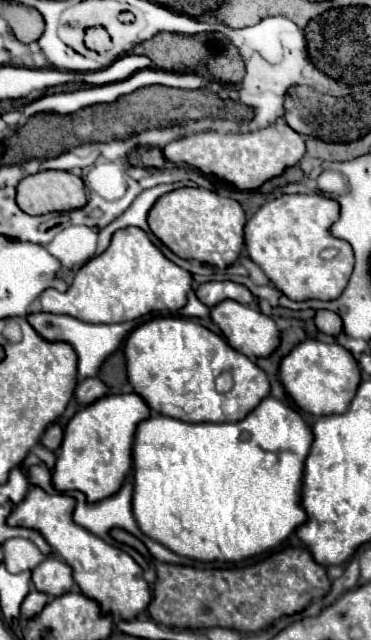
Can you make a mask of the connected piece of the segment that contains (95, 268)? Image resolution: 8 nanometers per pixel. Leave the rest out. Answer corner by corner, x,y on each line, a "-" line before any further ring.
127,227
113,233
111,245
91,261
87,261
77,273
73,283
65,293
59,293
55,289
45,289
41,293
41,307
49,313
63,313
71,315
75,319
87,321
87,323
123,323
133,321
137,317
143,317
153,311
179,311
187,303
187,293
191,291
193,277
189,271
181,269
173,261
169,261
159,247
155,247
147,233
139,227

